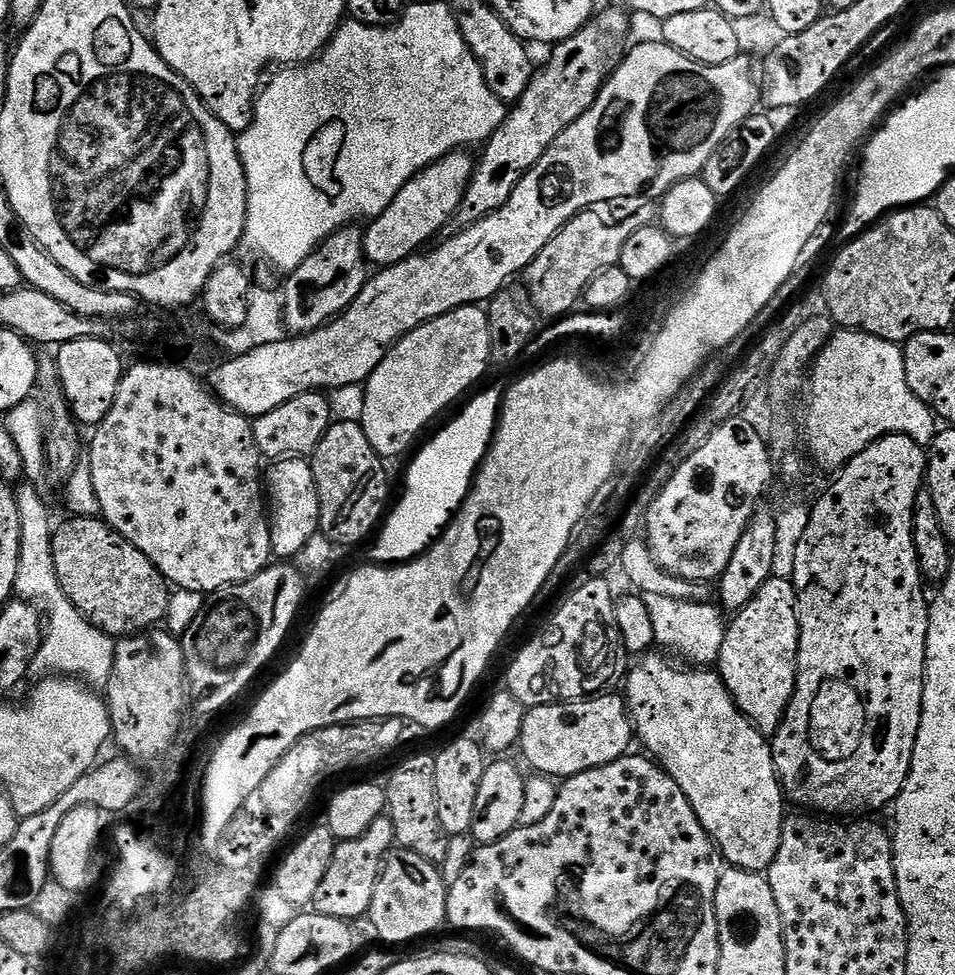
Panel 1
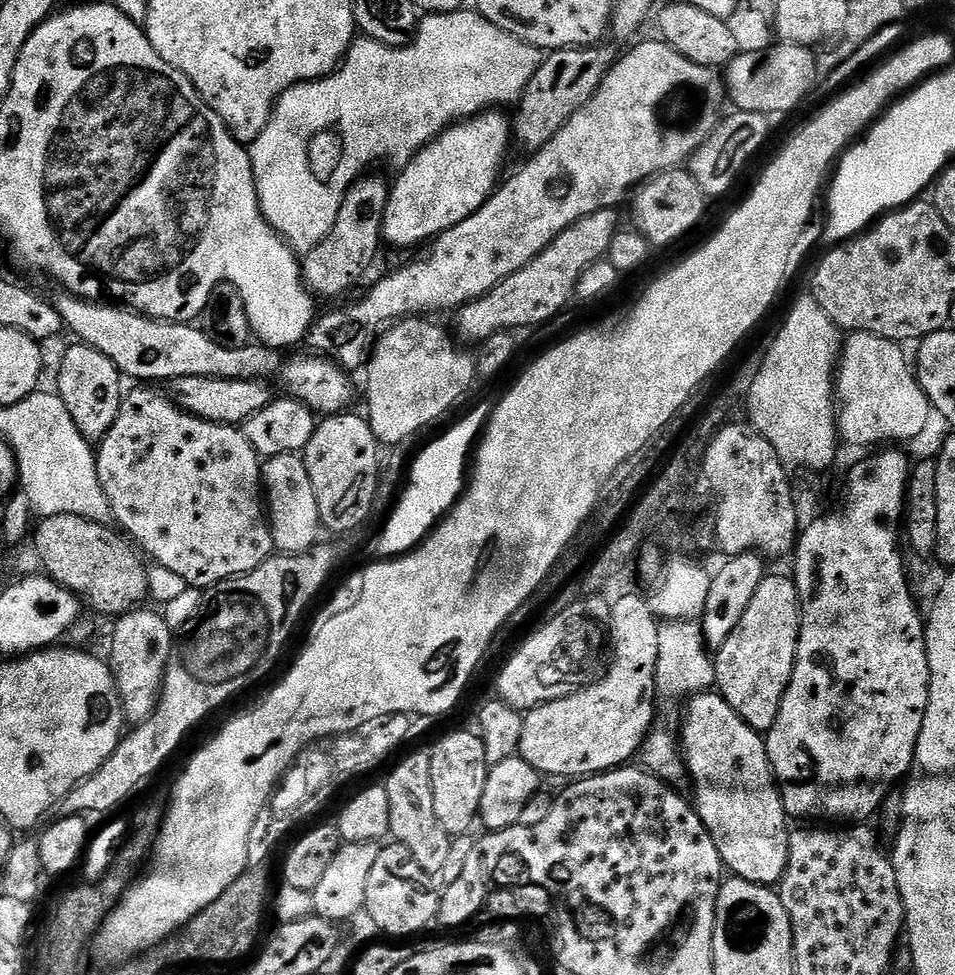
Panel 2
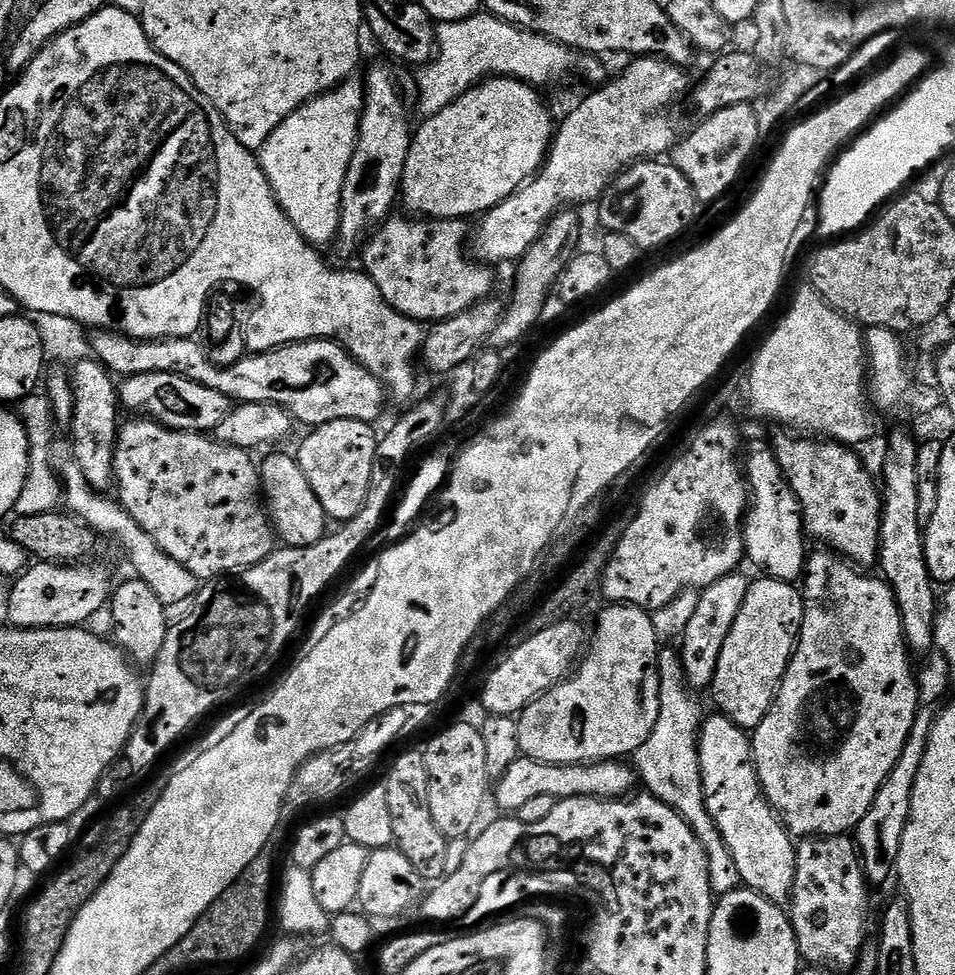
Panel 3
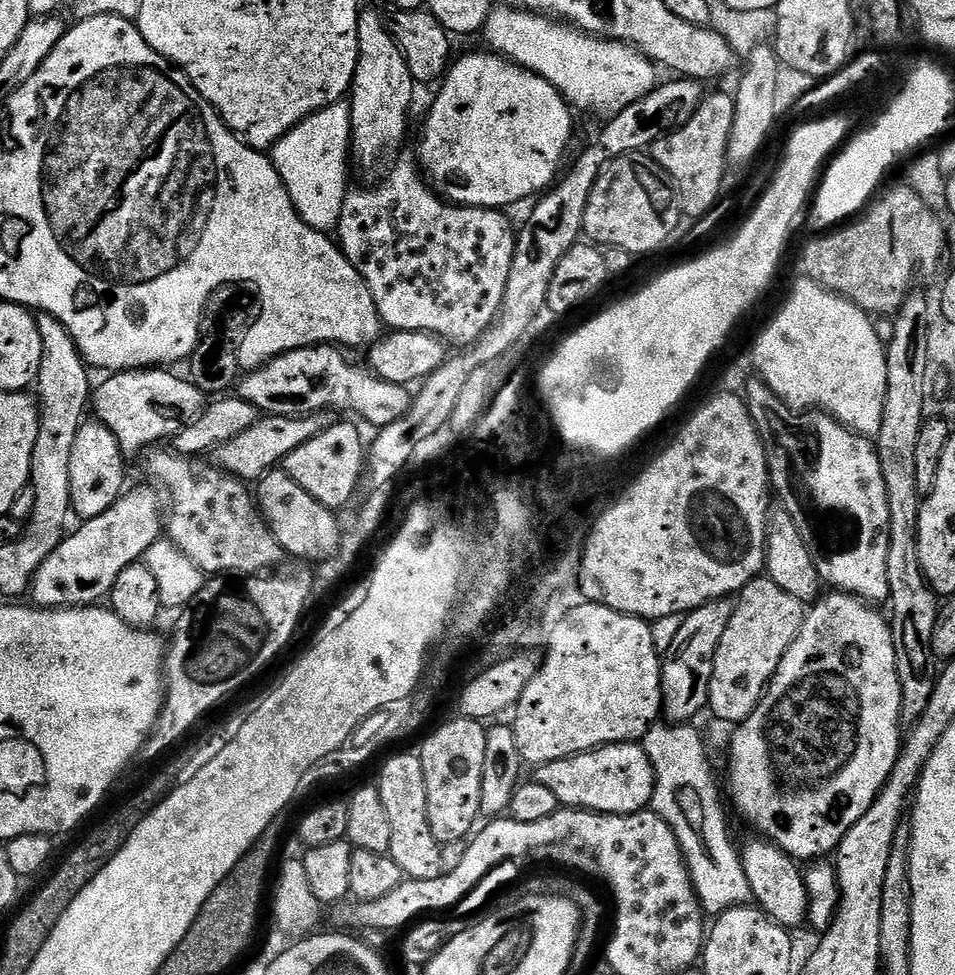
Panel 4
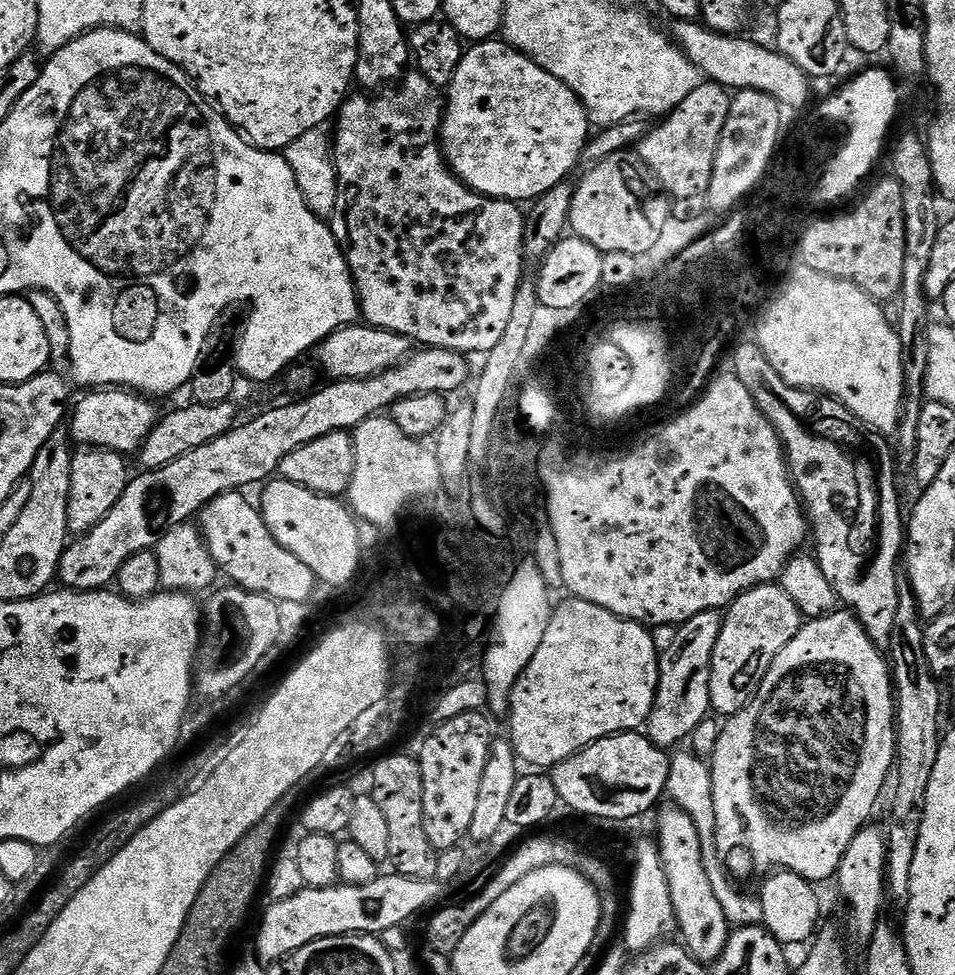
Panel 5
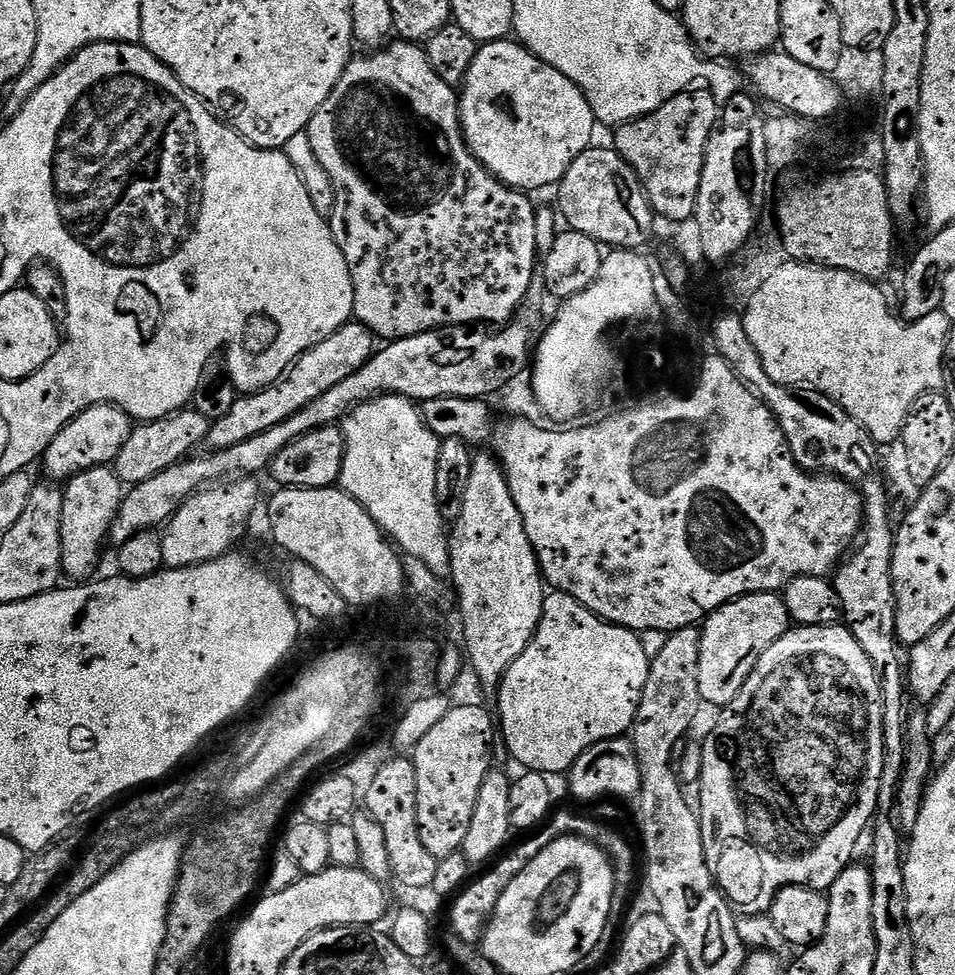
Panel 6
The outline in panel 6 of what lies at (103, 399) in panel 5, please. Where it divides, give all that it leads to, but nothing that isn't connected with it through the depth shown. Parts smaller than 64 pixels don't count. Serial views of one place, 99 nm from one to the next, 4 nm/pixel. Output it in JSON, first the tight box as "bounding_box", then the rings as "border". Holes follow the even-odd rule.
{"bounding_box":[42,404,133,482],"border":[[[112,404],[86,409],[69,422],[44,451],[42,465],[48,475],[45,477],[52,482],[67,482],[80,472],[111,465],[118,458],[118,450],[126,446],[126,438],[130,438],[133,427],[132,417]]]}

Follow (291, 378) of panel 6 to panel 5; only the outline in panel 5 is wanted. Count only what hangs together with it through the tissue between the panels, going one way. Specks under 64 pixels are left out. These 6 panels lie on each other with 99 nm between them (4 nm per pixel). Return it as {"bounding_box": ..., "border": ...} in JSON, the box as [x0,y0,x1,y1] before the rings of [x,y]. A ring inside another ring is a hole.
{"bounding_box":[314,322,413,381],"border":[[[363,322],[347,324],[337,332],[332,332],[314,349],[315,363],[328,375],[329,381],[333,380],[361,380],[382,374],[394,366],[407,360],[413,351],[413,341],[405,336],[387,332],[381,328],[371,327]]]}

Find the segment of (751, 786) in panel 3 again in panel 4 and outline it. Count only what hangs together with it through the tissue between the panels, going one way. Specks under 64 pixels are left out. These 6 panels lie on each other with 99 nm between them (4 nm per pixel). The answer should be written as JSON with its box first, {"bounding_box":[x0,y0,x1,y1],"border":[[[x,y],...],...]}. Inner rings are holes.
{"bounding_box":[742,838,808,930],"border":[[[752,838],[748,845],[743,845],[742,859],[746,878],[750,878],[752,899],[761,912],[776,921],[786,929],[795,930],[808,919],[808,895],[804,885],[804,873],[798,867],[797,861],[777,844],[771,844],[767,838]],[[797,868],[797,869],[796,869]]]}

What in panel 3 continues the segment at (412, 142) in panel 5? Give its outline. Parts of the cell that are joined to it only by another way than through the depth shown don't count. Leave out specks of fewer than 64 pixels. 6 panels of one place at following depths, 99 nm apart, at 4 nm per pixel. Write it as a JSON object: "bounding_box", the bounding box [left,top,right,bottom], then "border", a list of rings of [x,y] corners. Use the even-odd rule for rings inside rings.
{"bounding_box":[362,215,493,322],"border":[[[390,215],[362,244],[363,271],[368,273],[374,286],[382,290],[382,298],[390,307],[412,320],[435,322],[454,318],[493,295],[493,269],[483,262],[477,262],[470,255],[470,248],[466,243],[470,236],[470,228],[467,228],[464,220],[433,220],[404,216]]]}

